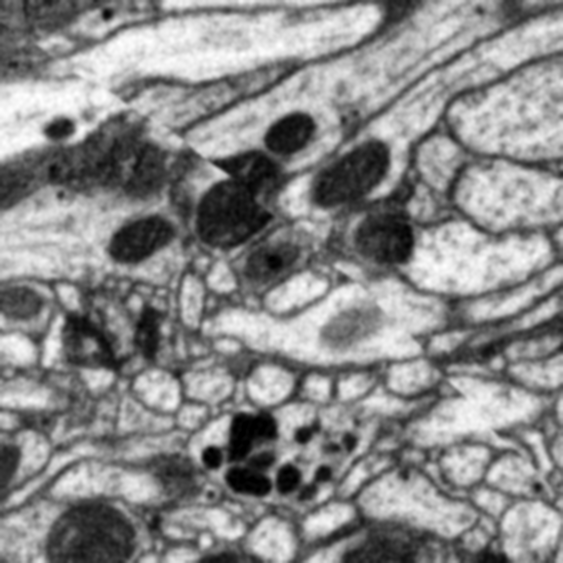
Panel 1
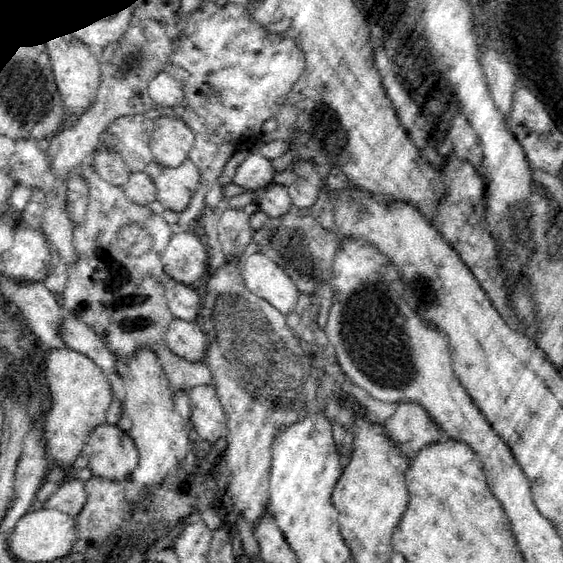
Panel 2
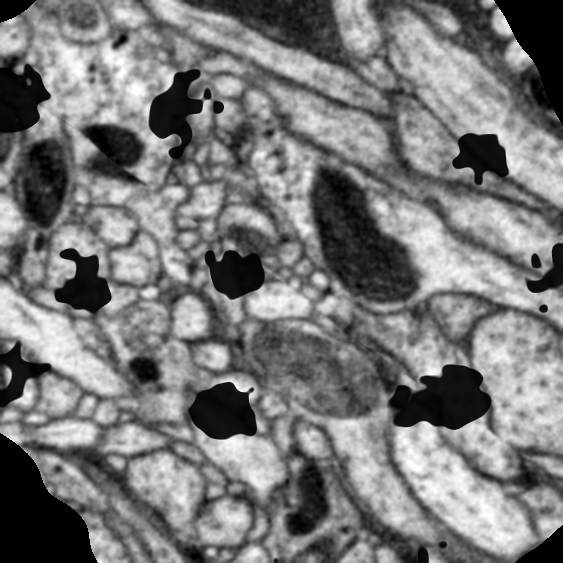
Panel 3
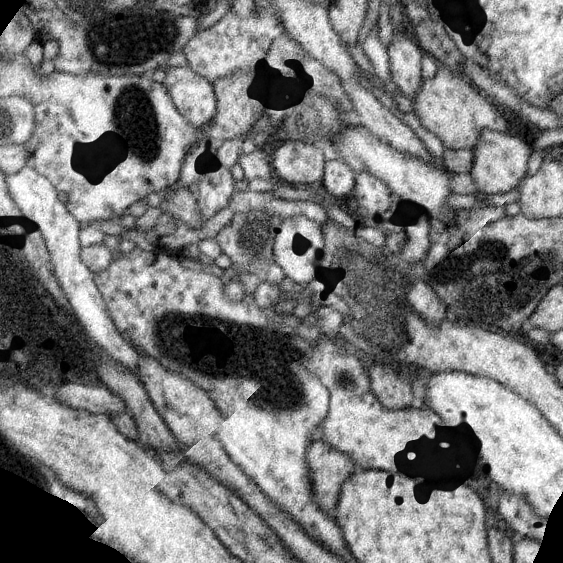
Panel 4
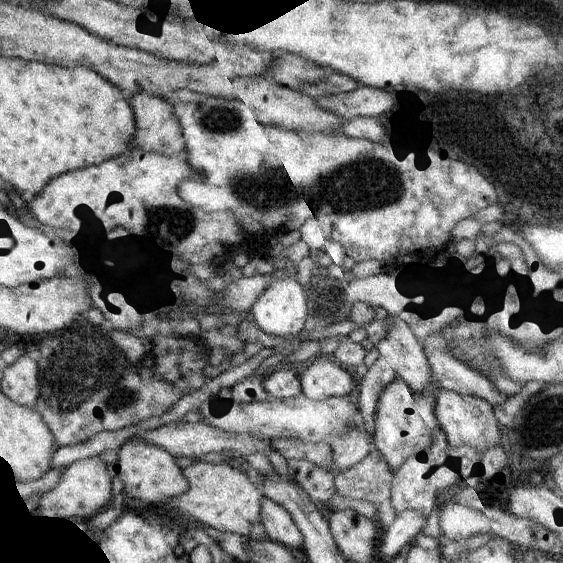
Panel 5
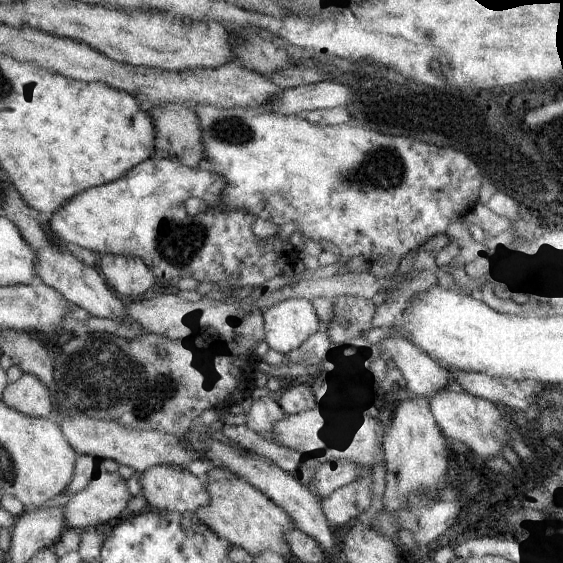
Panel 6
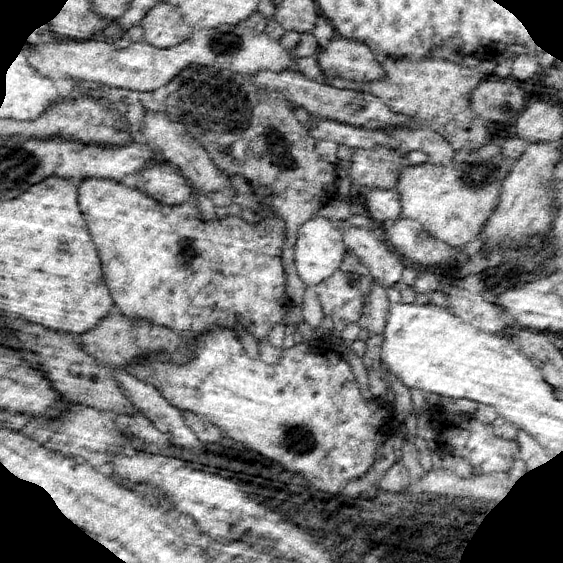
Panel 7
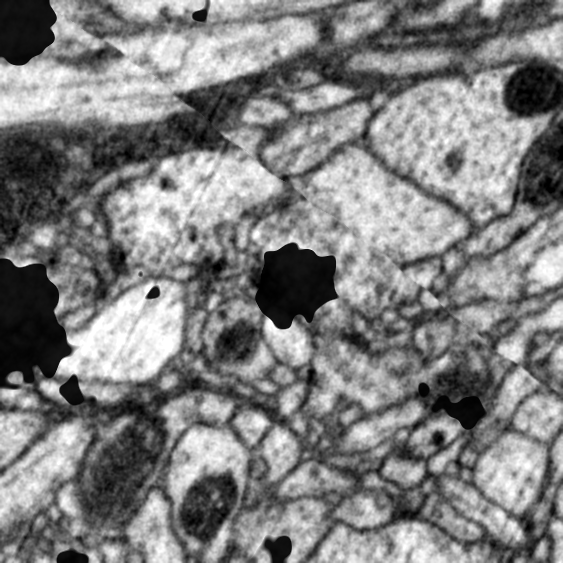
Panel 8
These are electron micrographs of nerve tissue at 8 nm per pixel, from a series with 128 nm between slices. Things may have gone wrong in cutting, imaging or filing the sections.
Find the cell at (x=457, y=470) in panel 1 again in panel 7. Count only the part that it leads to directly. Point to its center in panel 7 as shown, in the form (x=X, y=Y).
(x=352, y=59)

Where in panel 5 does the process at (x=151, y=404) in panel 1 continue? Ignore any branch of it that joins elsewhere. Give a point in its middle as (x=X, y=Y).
(x=468, y=421)

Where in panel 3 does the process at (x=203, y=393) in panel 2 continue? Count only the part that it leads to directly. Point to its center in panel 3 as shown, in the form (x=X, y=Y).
(x=312, y=445)

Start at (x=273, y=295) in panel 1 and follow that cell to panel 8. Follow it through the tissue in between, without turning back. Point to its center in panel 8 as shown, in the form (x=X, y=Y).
(x=292, y=342)

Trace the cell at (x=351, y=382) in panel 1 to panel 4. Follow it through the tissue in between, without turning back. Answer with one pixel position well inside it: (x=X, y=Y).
(x=374, y=196)

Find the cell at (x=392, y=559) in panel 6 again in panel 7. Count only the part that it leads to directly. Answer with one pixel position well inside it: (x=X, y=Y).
(x=540, y=121)

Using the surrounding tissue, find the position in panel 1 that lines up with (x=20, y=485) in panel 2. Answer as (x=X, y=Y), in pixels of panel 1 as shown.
(x=481, y=562)

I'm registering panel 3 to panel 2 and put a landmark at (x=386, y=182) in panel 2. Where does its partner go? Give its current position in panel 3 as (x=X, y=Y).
(x=305, y=134)

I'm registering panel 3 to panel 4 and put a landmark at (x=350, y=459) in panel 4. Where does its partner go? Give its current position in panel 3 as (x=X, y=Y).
(x=449, y=326)

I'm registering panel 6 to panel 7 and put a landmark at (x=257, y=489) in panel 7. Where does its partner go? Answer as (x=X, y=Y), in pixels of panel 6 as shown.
(x=396, y=107)

